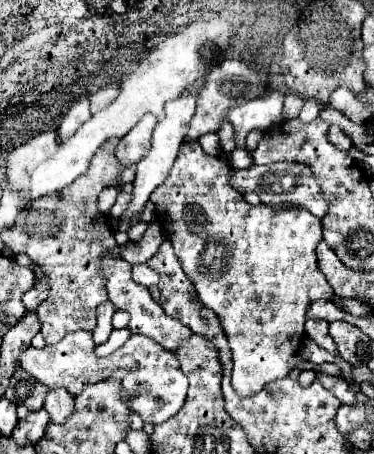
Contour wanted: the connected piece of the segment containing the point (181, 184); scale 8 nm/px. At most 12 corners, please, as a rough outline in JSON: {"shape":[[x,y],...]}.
{"shape":[[184,142],[152,192],[248,396],[290,374],[320,218]]}

